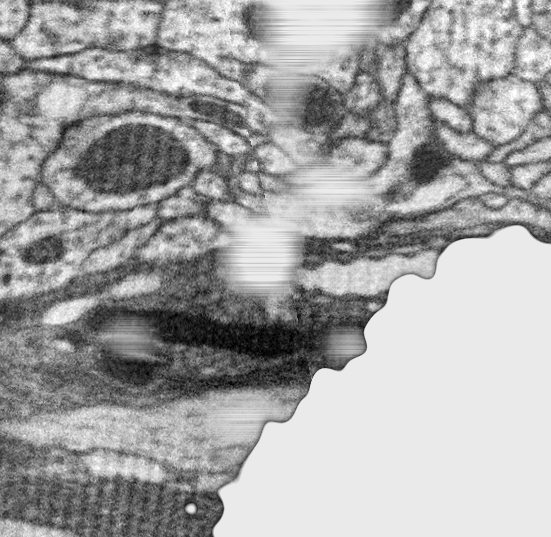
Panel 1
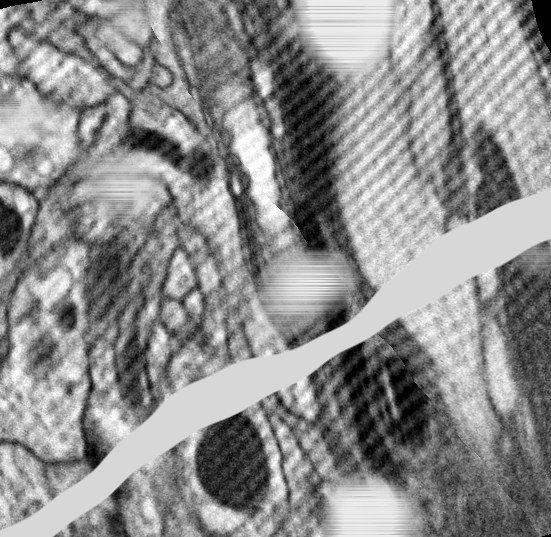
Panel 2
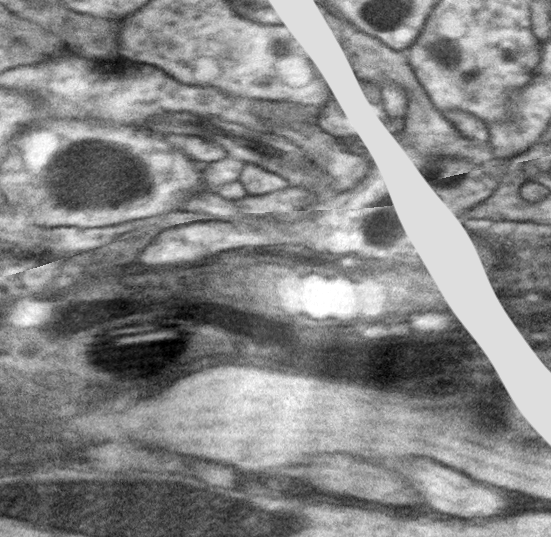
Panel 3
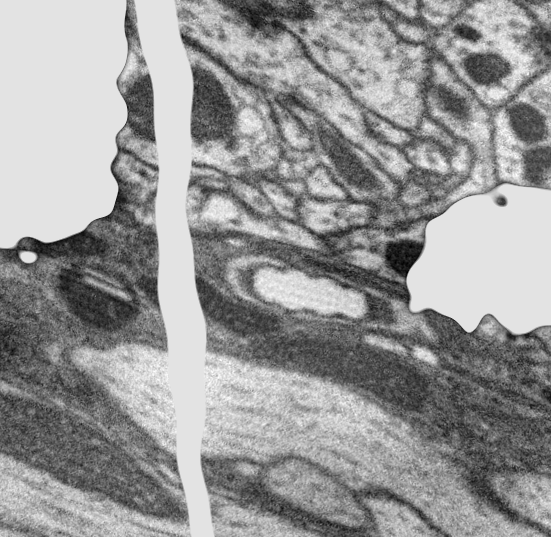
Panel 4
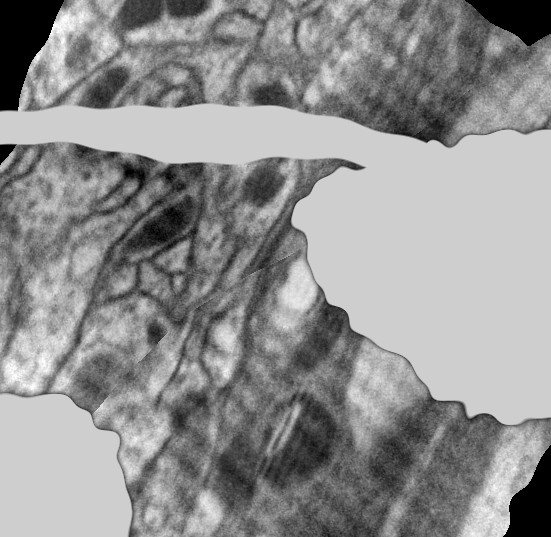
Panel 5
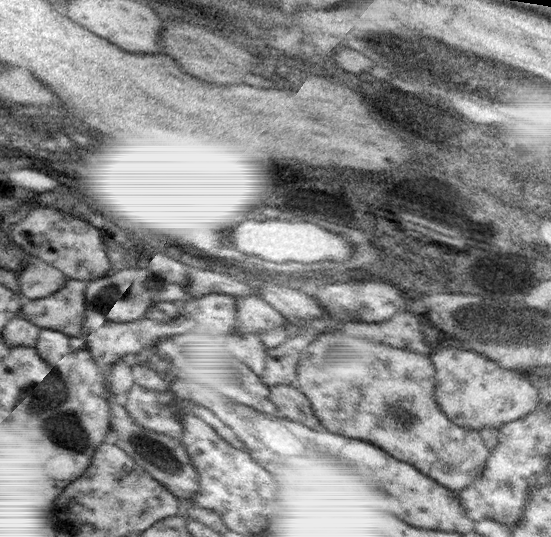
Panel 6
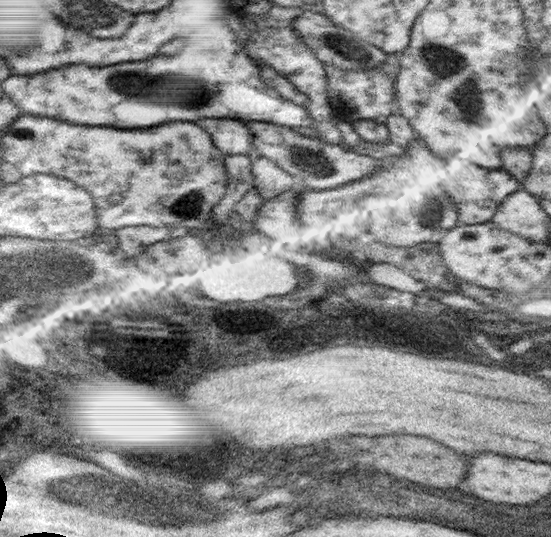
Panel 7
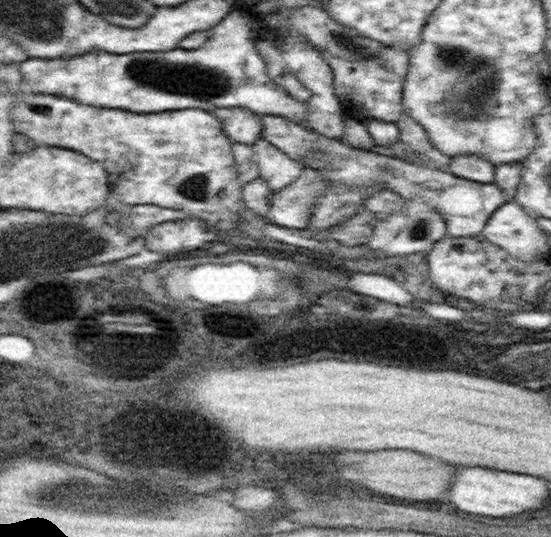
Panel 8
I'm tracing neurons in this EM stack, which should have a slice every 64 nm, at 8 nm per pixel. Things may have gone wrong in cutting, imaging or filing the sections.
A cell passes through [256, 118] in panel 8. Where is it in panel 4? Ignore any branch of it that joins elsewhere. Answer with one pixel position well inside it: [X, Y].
[296, 136]

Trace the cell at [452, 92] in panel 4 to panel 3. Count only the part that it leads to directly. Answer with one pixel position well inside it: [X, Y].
[372, 61]

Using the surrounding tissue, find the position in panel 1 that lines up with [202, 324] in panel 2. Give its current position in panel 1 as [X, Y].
[231, 181]

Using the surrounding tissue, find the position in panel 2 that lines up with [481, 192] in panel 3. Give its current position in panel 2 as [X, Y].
[176, 118]

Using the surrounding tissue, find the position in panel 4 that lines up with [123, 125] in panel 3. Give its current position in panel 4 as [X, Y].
[239, 71]

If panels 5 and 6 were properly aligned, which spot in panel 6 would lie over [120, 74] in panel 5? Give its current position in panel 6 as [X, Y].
[133, 436]

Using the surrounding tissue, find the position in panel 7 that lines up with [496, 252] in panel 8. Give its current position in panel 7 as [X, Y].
[508, 239]

